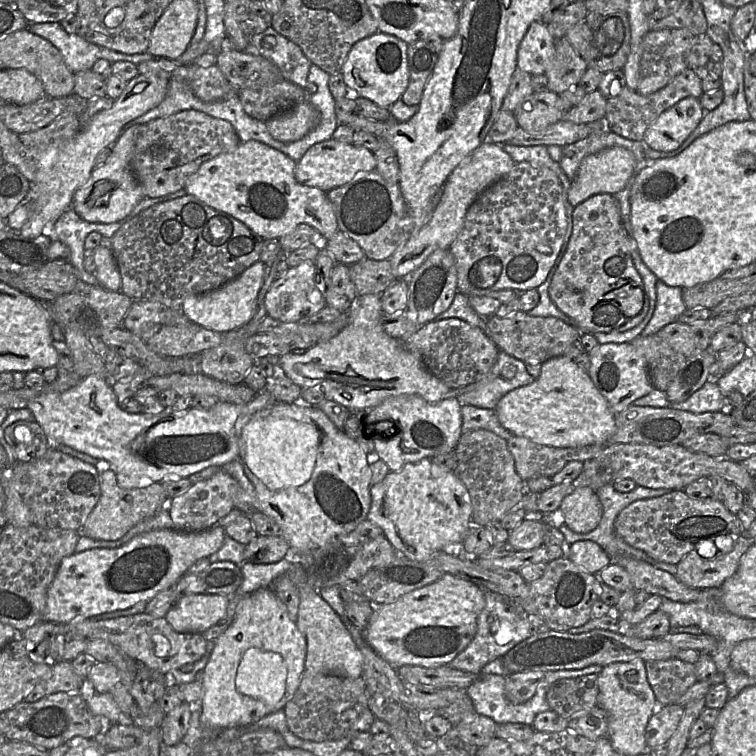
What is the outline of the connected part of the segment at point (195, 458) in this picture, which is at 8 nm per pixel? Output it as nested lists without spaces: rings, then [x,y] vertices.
[[[95,374],[89,375],[84,377],[77,386],[71,388],[68,391],[62,393],[42,393],[38,395],[28,403],[27,408],[33,413],[35,421],[39,423],[39,425],[43,428],[46,436],[49,438],[50,441],[54,441],[55,443],[66,444],[77,451],[88,454],[98,459],[99,461],[105,461],[109,463],[110,468],[112,468],[116,473],[118,484],[125,489],[147,487],[153,483],[161,483],[162,481],[188,478],[192,474],[200,472],[205,468],[211,466],[221,467],[233,460],[238,459],[239,437],[235,432],[235,423],[237,421],[237,418],[239,416],[254,415],[255,413],[272,407],[274,404],[277,403],[275,397],[267,390],[264,390],[259,391],[258,394],[256,394],[251,401],[245,404],[234,404],[230,402],[218,401],[213,407],[206,410],[190,407],[189,409],[182,411],[172,411],[171,409],[165,409],[165,411],[156,415],[144,414],[141,412],[133,414],[125,412],[120,408],[116,396],[111,388],[111,384],[112,381],[110,381],[109,377],[107,380],[106,378]]]

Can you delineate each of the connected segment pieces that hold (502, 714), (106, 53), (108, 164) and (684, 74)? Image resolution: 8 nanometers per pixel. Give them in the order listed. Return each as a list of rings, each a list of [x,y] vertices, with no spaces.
[[[590,665],[582,669],[559,670],[545,672],[544,677],[538,684],[536,693],[528,701],[522,704],[513,704],[505,696],[505,679],[507,676],[497,674],[480,674],[478,679],[471,684],[465,691],[471,698],[474,711],[478,714],[492,718],[497,724],[503,723],[523,723],[532,726],[537,714],[550,710],[550,706],[546,699],[549,688],[558,680],[567,678],[576,678],[590,674],[599,675],[602,666]]]
[[[59,22],[31,24],[29,30],[51,42],[60,51],[66,65],[73,73],[92,69],[96,61],[101,58],[107,59],[111,63],[129,61],[137,66],[156,59],[147,52],[127,55],[98,46],[87,41],[78,33],[67,33]]]
[[[135,124],[122,130],[112,146],[107,161],[95,167],[87,182],[75,191],[72,207],[83,220],[105,224],[117,222],[126,217],[137,203],[145,198],[143,188],[137,181],[130,164],[136,141],[142,132],[143,124]]]
[[[686,68],[667,85],[649,95],[641,95],[625,85],[617,96],[607,99],[605,117],[612,132],[629,140],[643,141],[646,130],[662,112],[683,98],[699,98],[702,94],[702,73]]]

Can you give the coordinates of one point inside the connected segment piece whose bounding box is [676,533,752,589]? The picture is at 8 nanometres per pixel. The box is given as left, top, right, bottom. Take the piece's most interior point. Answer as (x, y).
(695, 571)

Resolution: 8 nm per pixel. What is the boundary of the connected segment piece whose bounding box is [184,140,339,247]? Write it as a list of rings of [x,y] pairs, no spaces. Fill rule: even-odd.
[[[256,140],[241,142],[231,152],[222,153],[201,164],[199,169],[186,181],[186,194],[193,195],[211,208],[225,212],[251,231],[265,239],[279,239],[291,234],[300,224],[308,224],[318,234],[322,244],[338,230],[334,206],[327,194],[316,187],[302,185],[295,178],[296,163],[283,152]]]

